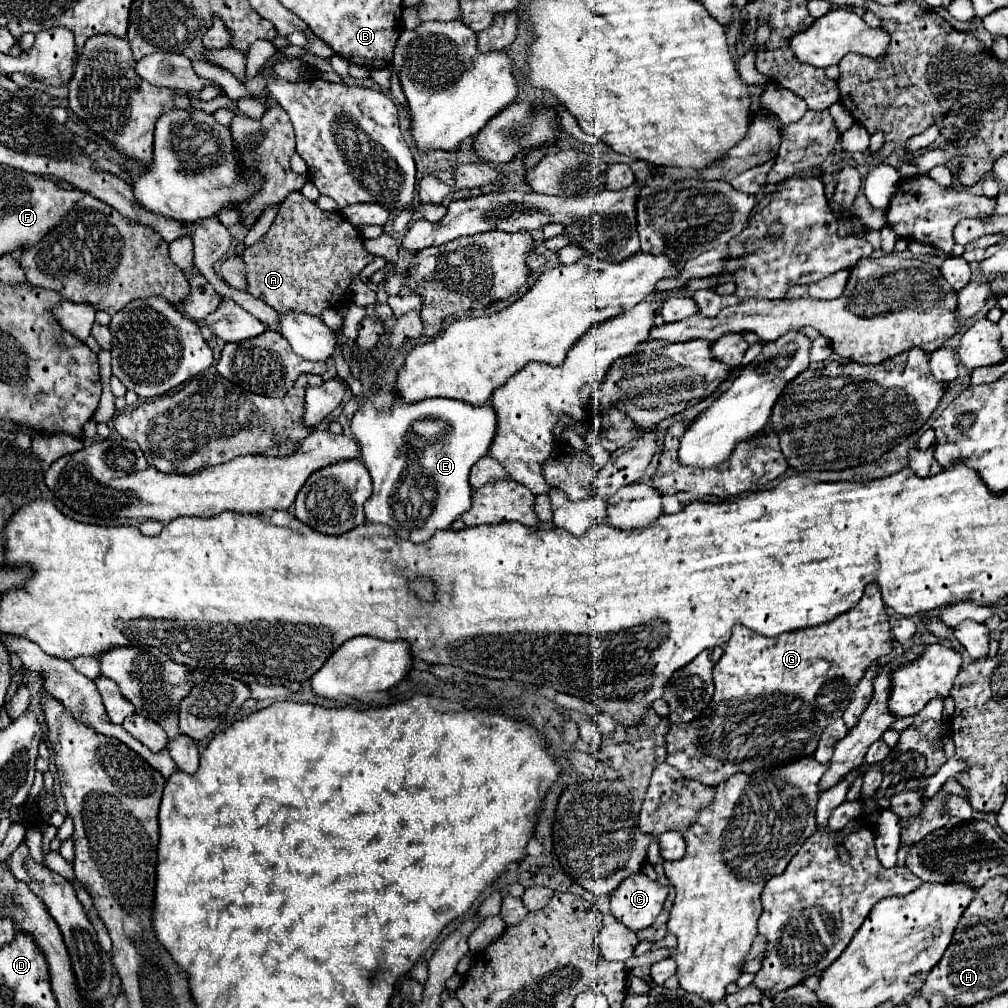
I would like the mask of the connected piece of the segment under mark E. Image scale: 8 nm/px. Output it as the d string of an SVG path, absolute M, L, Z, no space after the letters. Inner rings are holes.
M378 387L374 395L362 401L360 409L350 421L350 429L360 447L360 457L372 477L372 495L364 503L364 515L370 523L382 523L396 531L398 537L410 539L412 543L428 541L438 529L448 529L454 519L458 519L466 509L472 507L472 487L468 483L470 467L488 453L496 431L496 415L492 405L470 405L456 399L422 399L416 403L406 403L394 387ZM420 419L440 419L448 425L446 433L426 441L420 437L412 423Z

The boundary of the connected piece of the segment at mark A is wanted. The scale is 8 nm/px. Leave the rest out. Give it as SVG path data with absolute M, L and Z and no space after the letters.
M300 191L282 201L272 227L266 231L264 241L256 241L244 249L246 263L246 291L276 311L306 311L320 315L324 309L342 307L350 301L350 277L360 273L374 261L360 239L360 231L352 227L342 213L322 211L316 203L308 201Z

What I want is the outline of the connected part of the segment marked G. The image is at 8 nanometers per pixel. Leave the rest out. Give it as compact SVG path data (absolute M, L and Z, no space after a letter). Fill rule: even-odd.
M876 583L866 587L864 597L854 609L822 627L792 631L778 637L764 637L746 627L734 627L720 661L712 669L714 695L700 717L680 725L680 743L668 743L668 763L678 763L686 779L696 779L702 785L718 785L738 771L750 775L758 769L782 767L814 755L824 727L842 715L850 689L862 677L862 671L866 671L874 659L890 651L892 635L888 615ZM686 733L694 733L694 751L686 741Z

